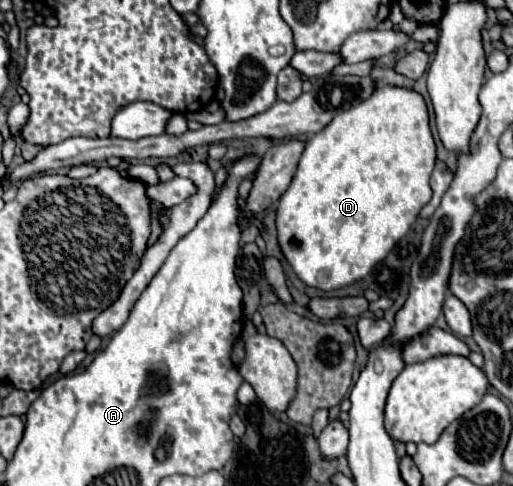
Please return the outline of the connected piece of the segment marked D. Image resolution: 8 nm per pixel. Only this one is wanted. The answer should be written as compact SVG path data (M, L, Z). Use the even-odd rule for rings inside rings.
M379 86L371 98L363 100L357 106L351 106L347 112L339 112L329 126L325 126L321 132L313 134L307 140L307 146L303 150L303 156L299 160L297 166L297 174L291 182L291 186L287 188L287 192L279 198L277 204L277 214L275 214L275 226L277 226L277 242L279 248L285 256L285 260L289 262L291 270L297 274L297 278L311 288L319 288L323 292L331 292L337 288L345 288L353 282L359 282L361 278L365 278L371 268L381 262L391 248L409 232L411 224L415 222L415 218L419 216L419 210L431 200L431 188L429 188L429 176L431 170L435 166L435 140L431 136L431 128L429 128L429 114L427 114L427 104L423 100L421 94L417 94L415 90L407 90L407 88L397 88L397 86Z

